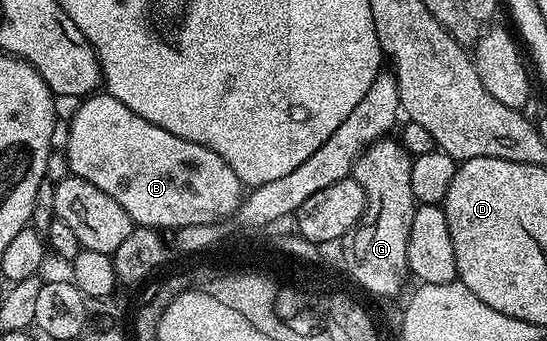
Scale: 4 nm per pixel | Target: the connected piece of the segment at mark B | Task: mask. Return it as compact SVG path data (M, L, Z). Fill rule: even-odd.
M89 95L83 98L82 103L76 109L76 114L72 117L72 122L68 125L68 169L67 172L73 177L84 177L86 183L94 183L98 191L106 191L115 201L126 211L126 215L132 217L133 222L140 227L161 227L160 225L172 225L179 227L182 225L193 225L194 223L214 223L215 221L229 218L240 208L240 202L245 196L245 186L237 182L234 171L228 169L228 165L210 151L210 147L201 145L189 145L186 139L172 137L170 131L156 129L154 123L142 121L138 115L130 111L130 107L118 105L114 98L107 95Z

